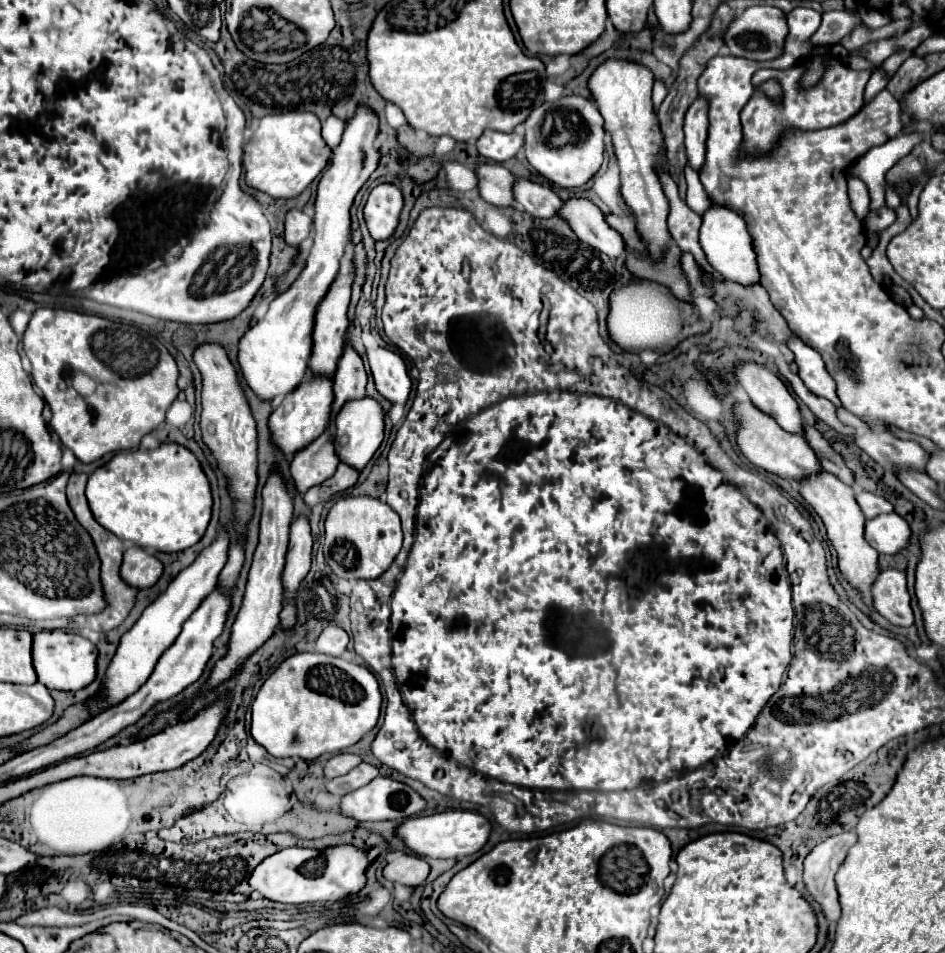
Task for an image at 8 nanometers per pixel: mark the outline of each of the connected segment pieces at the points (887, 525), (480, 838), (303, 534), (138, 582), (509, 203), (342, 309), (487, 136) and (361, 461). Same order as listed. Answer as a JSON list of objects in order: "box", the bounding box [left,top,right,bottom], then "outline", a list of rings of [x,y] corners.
[{"box":[864,512,910,554],"outline":[[[896,512],[878,514],[876,518],[866,520],[864,536],[880,554],[896,554],[904,550],[910,540],[910,526]]]},{"box":[394,810,490,858],"outline":[[[446,810],[440,814],[428,814],[428,816],[416,816],[404,820],[400,826],[396,826],[394,834],[418,856],[422,858],[456,858],[456,856],[468,856],[478,852],[490,836],[490,822],[470,810]]]},{"box":[280,516,312,628],"outline":[[[298,516],[290,528],[290,546],[286,554],[286,570],[284,570],[284,608],[280,614],[280,626],[290,628],[296,624],[296,606],[294,594],[302,582],[302,578],[310,570],[312,558],[312,536],[310,522],[306,516]]]},{"box":[120,546,164,590],"outline":[[[130,546],[124,552],[120,574],[126,582],[130,582],[130,586],[142,590],[142,588],[154,586],[160,580],[162,570],[164,570],[164,564],[154,554],[146,552],[144,548]]]},{"box":[478,164,516,208],"outline":[[[480,164],[478,166],[478,190],[480,196],[498,206],[498,208],[512,208],[514,206],[514,182],[516,176],[500,166],[500,164]]]},{"box":[310,254,354,376],"outline":[[[346,254],[344,268],[336,276],[332,288],[328,290],[328,296],[318,306],[316,324],[314,324],[314,350],[312,350],[312,358],[310,358],[312,374],[322,374],[322,372],[326,372],[328,376],[334,374],[338,358],[342,356],[342,350],[344,350],[344,336],[346,336],[346,328],[348,328],[346,310],[348,310],[348,304],[350,304],[350,284],[352,284],[352,278],[354,278],[354,268],[352,268],[350,258],[352,256]]]},{"box":[478,130,524,162],"outline":[[[486,130],[478,138],[478,152],[494,162],[506,162],[516,156],[516,152],[524,146],[524,138],[516,132],[498,132],[498,130]]]},{"box":[336,396,384,470],"outline":[[[364,396],[358,400],[348,400],[342,406],[342,410],[336,416],[336,446],[342,462],[350,462],[350,466],[362,470],[370,462],[372,454],[378,450],[382,438],[384,438],[384,410],[374,398]]]}]

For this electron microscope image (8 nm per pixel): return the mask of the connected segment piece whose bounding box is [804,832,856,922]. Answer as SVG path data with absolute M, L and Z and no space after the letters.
M854 832L836 834L820 842L804 860L804 882L810 894L816 898L816 902L820 902L826 918L832 922L836 922L842 914L834 876L854 844Z

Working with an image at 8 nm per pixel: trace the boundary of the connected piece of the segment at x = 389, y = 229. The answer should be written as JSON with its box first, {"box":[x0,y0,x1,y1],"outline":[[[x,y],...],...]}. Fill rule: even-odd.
{"box":[364,184,402,242],"outline":[[[380,184],[370,192],[368,202],[364,206],[364,220],[372,240],[376,242],[388,240],[394,234],[400,210],[402,210],[402,194],[396,186]]]}

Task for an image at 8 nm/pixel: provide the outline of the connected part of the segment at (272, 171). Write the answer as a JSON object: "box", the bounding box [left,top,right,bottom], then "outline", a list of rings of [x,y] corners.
{"box":[244,110,330,198],"outline":[[[286,110],[266,114],[254,136],[244,144],[244,180],[250,188],[260,190],[272,198],[294,198],[302,194],[312,180],[326,168],[330,148],[320,136],[320,120],[314,114],[300,110]]]}

